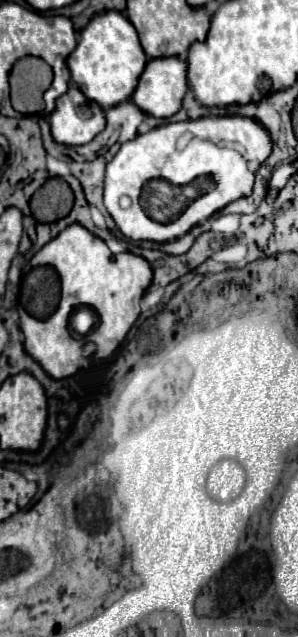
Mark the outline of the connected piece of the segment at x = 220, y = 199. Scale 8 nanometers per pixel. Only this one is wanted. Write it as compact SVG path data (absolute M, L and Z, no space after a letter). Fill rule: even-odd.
M222 115L166 123L122 143L106 167L104 205L124 237L156 243L174 241L228 203L248 197L256 171L270 153L268 129L250 117ZM192 181L200 183L202 193L194 191L196 185L188 185Z

